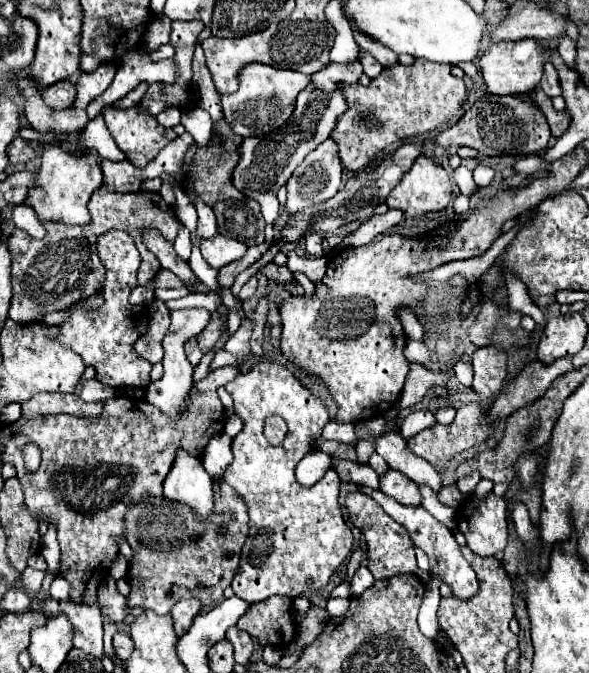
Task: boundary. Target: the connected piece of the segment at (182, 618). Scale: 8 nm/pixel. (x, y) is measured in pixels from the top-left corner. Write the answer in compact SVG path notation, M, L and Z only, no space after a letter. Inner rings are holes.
M183 599L171 609L171 615L173 615L173 621L175 621L175 633L179 637L189 631L191 623L193 623L193 619L199 611L201 611L199 599Z

